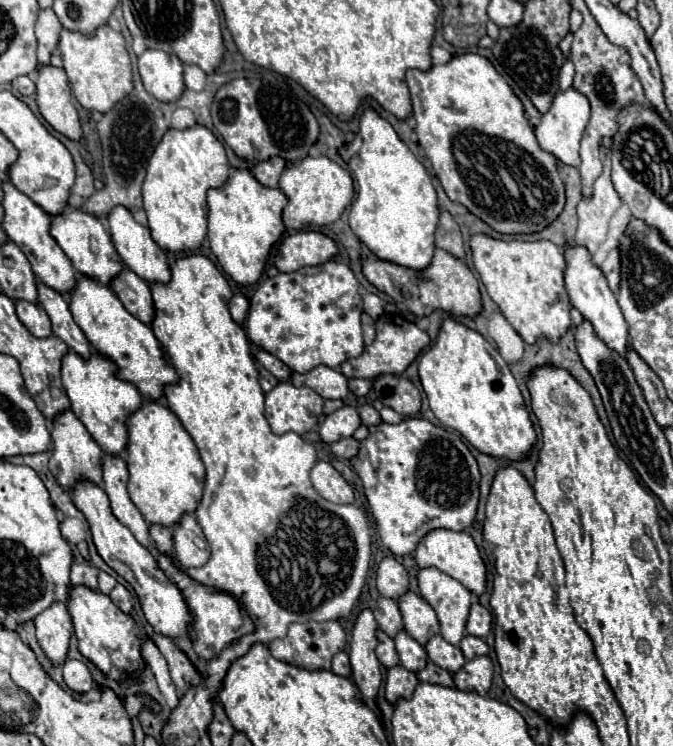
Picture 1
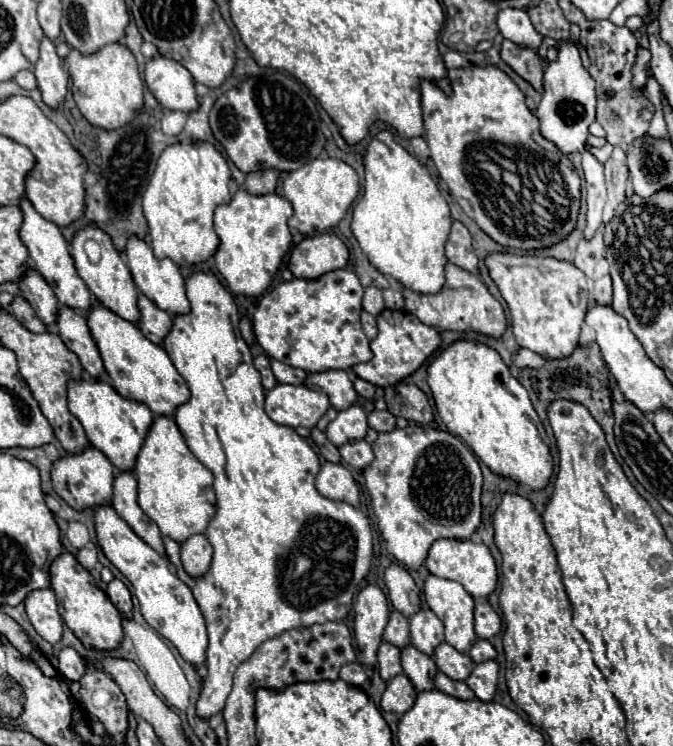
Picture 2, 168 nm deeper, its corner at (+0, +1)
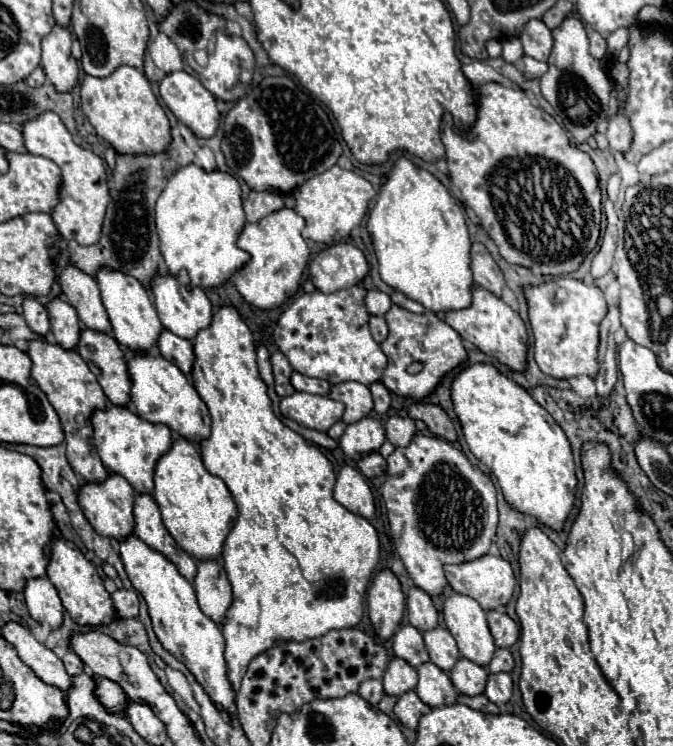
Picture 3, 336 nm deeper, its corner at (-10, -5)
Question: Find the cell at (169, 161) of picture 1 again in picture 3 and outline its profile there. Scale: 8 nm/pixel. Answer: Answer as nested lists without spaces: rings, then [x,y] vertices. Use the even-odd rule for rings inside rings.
[[[196,164],[184,166],[168,180],[156,202],[160,252],[174,278],[182,268],[188,272],[188,288],[218,288],[250,262],[250,254],[236,246],[244,226],[242,190],[238,180],[226,172],[204,172]]]

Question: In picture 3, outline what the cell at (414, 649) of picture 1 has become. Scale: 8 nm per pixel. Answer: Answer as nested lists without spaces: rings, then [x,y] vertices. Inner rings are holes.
[[[426,662],[418,668],[416,694],[424,704],[428,704],[432,708],[450,706],[458,698],[458,692],[454,688],[454,684],[448,680],[446,672],[440,670],[432,662]]]

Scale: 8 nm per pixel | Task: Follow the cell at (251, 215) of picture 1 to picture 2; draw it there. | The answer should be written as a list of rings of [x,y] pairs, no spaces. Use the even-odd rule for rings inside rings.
[[[240,188],[228,204],[222,204],[214,210],[214,230],[220,240],[214,260],[218,272],[234,292],[260,296],[268,288],[282,262],[282,256],[290,248],[292,236],[286,224],[290,216],[292,204],[286,198],[278,196],[276,192],[254,196],[244,188]]]

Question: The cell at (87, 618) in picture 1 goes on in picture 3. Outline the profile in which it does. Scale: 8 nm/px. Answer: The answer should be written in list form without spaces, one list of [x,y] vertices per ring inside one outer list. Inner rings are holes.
[[[60,536],[52,540],[46,576],[56,586],[60,600],[62,600],[62,606],[78,624],[100,626],[100,624],[108,624],[114,618],[114,604],[112,604],[110,594],[104,590],[102,578],[98,576],[94,564],[84,558],[84,554],[76,548],[74,542],[64,540]]]

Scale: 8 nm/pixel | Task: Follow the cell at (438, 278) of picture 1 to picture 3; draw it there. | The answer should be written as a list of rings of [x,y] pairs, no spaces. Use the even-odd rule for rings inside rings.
[[[474,286],[472,294],[474,298],[472,298],[470,308],[446,312],[446,324],[450,324],[464,340],[472,342],[484,354],[496,358],[500,364],[508,366],[514,372],[524,372],[526,354],[528,354],[528,332],[526,332],[522,318],[508,304],[504,304],[498,296],[490,294],[488,290],[480,286]]]

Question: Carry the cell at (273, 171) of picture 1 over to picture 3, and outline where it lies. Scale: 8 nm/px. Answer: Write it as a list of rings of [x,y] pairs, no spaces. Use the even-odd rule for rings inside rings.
[[[250,192],[250,196],[244,202],[248,222],[258,222],[280,208],[284,208],[284,200],[278,192]]]

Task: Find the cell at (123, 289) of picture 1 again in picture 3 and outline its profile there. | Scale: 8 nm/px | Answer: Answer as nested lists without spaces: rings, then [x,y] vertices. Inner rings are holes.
[[[164,330],[158,340],[158,350],[168,362],[176,364],[186,376],[190,376],[192,362],[194,362],[194,350],[192,350],[190,340],[184,340],[184,338],[172,334],[170,330]]]

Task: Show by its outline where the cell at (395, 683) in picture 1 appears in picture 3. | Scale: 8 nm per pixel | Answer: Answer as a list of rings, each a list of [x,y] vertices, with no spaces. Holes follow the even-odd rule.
[[[406,692],[404,696],[398,698],[396,706],[394,706],[394,714],[396,718],[410,730],[416,730],[418,728],[418,720],[428,714],[432,708],[428,704],[424,704],[416,692]]]

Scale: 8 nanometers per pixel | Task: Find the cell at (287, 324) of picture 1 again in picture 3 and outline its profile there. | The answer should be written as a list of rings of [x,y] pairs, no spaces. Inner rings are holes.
[[[362,286],[344,288],[332,294],[316,290],[294,298],[284,308],[274,330],[274,340],[296,372],[328,380],[330,384],[354,380],[370,386],[380,380],[386,368],[386,354],[368,330],[370,314],[364,306],[364,296],[366,290]]]

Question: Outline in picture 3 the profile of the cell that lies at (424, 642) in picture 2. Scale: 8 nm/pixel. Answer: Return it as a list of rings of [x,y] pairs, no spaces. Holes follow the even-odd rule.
[[[438,626],[434,630],[424,632],[424,642],[426,642],[426,650],[430,654],[430,662],[434,662],[440,670],[450,672],[460,658],[460,652],[456,648],[452,634],[446,628]]]

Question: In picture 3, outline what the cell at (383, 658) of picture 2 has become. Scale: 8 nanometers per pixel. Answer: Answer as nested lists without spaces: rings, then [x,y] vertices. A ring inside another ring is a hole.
[[[392,658],[384,676],[382,676],[384,692],[388,696],[406,694],[406,692],[416,688],[416,682],[418,682],[416,670],[408,662],[402,662],[402,658]]]

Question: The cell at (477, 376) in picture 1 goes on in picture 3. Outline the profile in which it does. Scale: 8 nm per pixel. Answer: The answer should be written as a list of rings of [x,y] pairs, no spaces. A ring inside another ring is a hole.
[[[472,364],[452,382],[454,410],[462,422],[470,452],[496,476],[506,502],[524,516],[534,516],[544,526],[562,532],[576,498],[576,470],[572,446],[556,420],[518,384],[500,374],[492,364]]]

